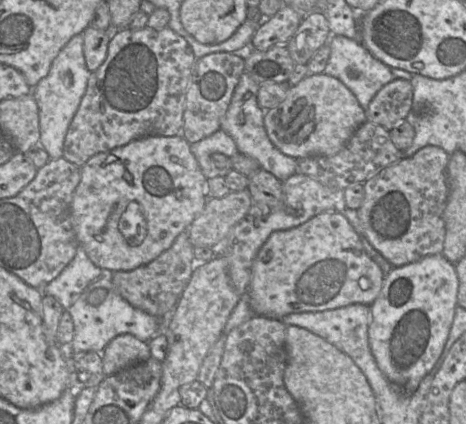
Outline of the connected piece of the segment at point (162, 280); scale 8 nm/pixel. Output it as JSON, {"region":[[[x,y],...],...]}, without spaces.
{"region":[[[187,231],[180,233],[170,248],[156,259],[131,271],[114,271],[112,282],[115,290],[131,306],[156,318],[173,311],[180,295],[188,284],[195,267],[193,246]]]}

